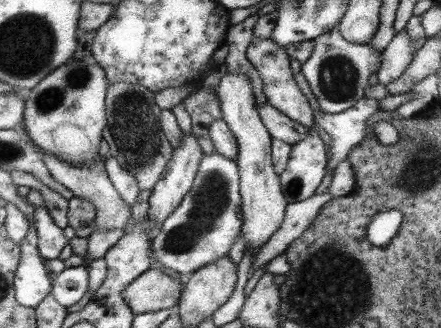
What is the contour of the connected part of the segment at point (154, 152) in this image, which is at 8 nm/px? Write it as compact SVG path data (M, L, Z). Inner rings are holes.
M119 82L108 85L104 111L106 125L102 138L109 146L107 156L113 157L119 166L137 181L139 191L151 190L173 153L160 129L161 110L154 102L153 94L137 84Z

